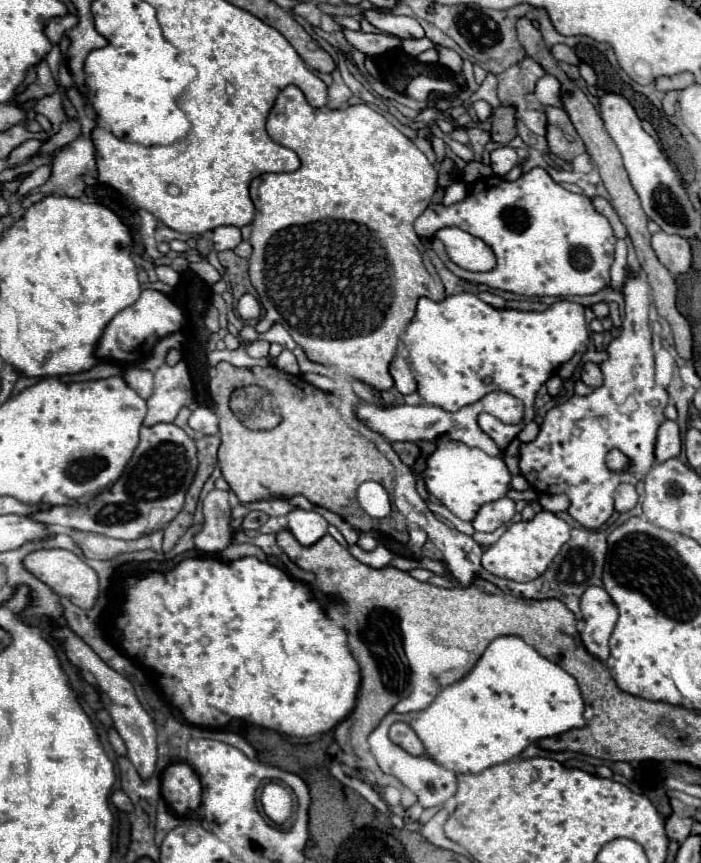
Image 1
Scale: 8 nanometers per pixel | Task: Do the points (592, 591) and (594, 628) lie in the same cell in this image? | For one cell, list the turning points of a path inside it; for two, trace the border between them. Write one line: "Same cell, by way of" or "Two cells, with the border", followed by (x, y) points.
Same cell, by way of (591, 607), (599, 618)

